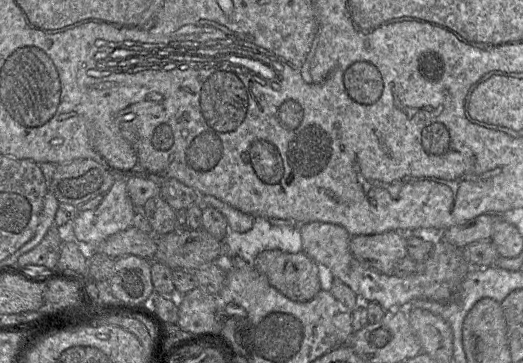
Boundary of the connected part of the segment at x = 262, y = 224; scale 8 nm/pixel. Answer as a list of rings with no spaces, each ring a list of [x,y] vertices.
[[[255,217],[252,229],[245,233],[229,230],[223,240],[225,254],[211,264],[216,264],[226,272],[229,271],[232,257],[241,257],[246,263],[252,264],[266,250],[289,253],[302,251],[302,239],[297,225],[275,226],[264,217]]]

